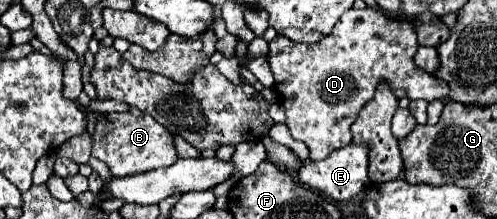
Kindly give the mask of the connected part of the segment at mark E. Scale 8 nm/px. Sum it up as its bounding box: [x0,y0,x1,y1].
[299,145,369,201]

